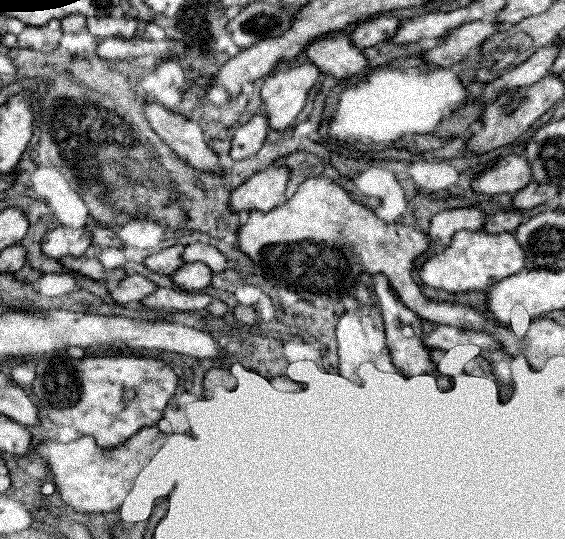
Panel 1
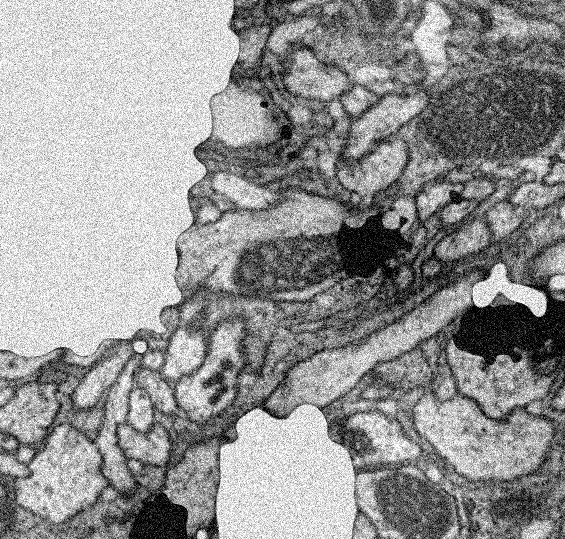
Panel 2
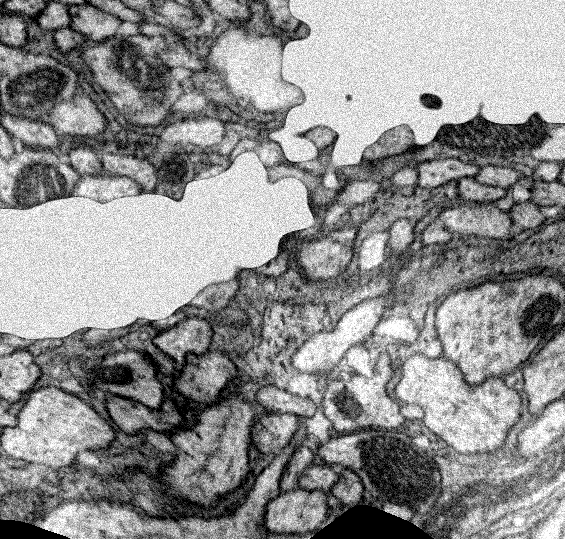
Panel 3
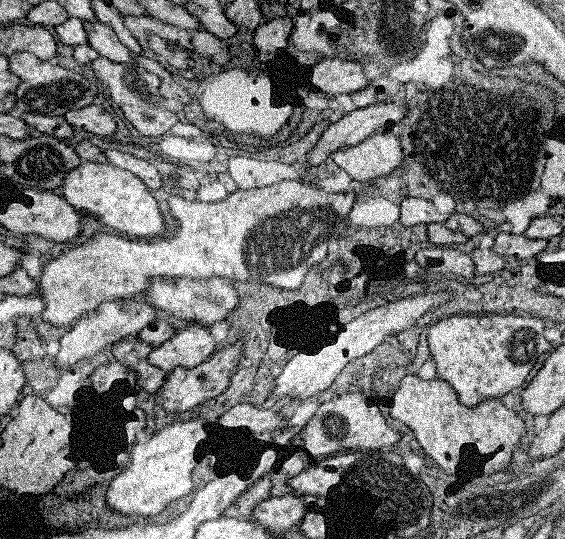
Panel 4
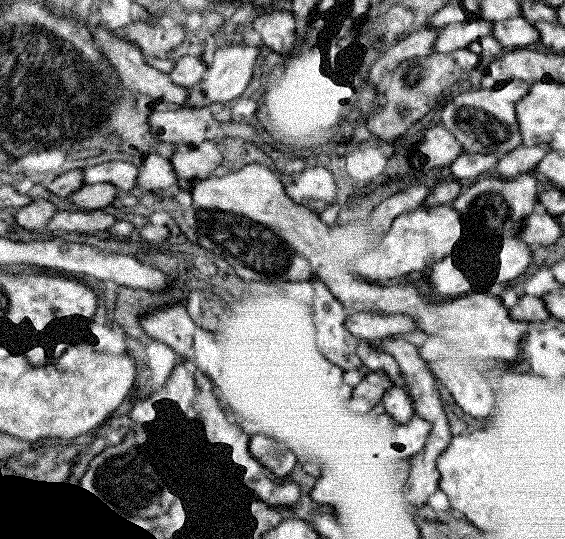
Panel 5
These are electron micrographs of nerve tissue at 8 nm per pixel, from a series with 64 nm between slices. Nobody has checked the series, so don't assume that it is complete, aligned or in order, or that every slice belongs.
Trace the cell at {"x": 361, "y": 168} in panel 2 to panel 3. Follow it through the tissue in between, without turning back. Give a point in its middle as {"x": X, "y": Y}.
{"x": 393, "y": 135}

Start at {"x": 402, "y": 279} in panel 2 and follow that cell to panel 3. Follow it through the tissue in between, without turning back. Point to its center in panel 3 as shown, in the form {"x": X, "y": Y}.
{"x": 402, "y": 233}

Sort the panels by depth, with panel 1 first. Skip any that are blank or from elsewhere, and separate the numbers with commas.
1, 5, 2, 4, 3

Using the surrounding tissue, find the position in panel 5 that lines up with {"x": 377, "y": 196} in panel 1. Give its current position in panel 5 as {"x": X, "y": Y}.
{"x": 318, "y": 195}

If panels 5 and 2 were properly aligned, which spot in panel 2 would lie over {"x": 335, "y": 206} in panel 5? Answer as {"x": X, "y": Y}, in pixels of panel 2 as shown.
{"x": 205, "y": 200}

